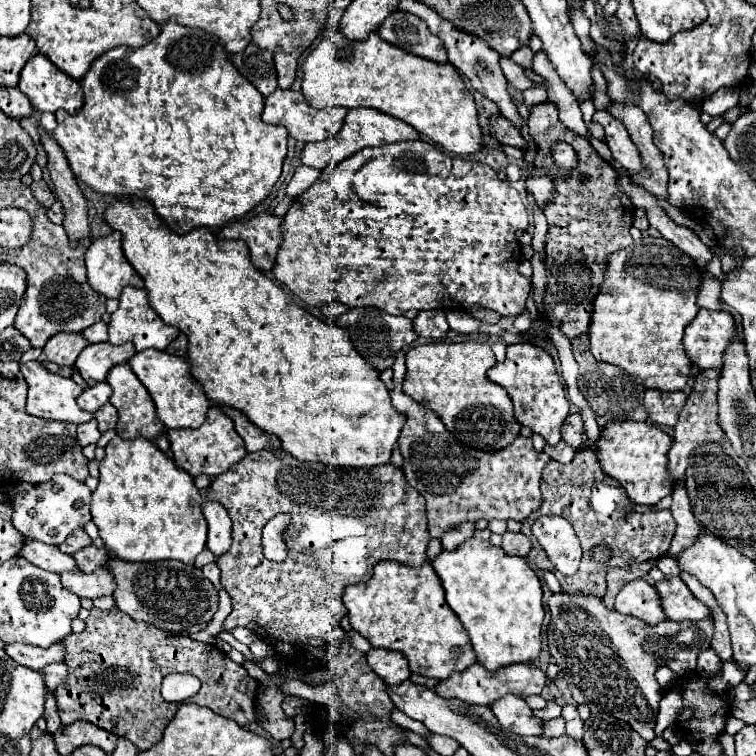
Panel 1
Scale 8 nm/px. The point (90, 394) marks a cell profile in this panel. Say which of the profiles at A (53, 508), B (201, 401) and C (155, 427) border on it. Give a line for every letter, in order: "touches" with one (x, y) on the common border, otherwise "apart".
A: apart
B: apart
C: touches (111, 389)

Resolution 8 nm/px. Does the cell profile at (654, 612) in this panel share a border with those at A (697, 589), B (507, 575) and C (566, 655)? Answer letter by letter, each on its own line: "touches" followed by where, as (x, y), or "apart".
A: apart
B: apart
C: touches (638, 618)

